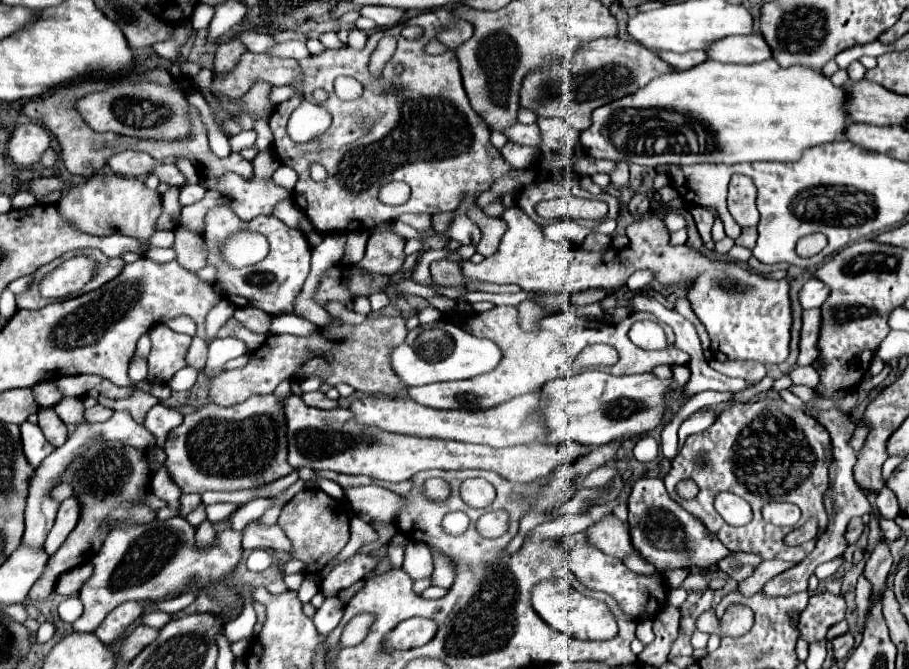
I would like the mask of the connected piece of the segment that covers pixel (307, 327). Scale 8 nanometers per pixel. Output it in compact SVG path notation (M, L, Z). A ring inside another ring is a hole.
M273 315L271 317L271 333L293 333L293 335L309 335L315 325L297 317L297 315Z

